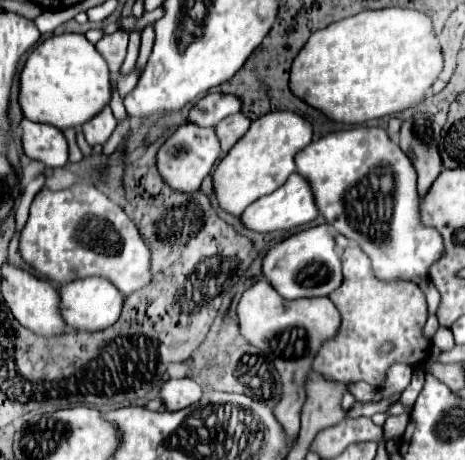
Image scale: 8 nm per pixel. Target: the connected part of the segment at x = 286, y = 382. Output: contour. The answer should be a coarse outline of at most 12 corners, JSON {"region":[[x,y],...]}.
{"region":[[267,279],[237,325],[281,375],[275,417],[299,433],[305,377],[339,329],[329,297],[283,299]]}

